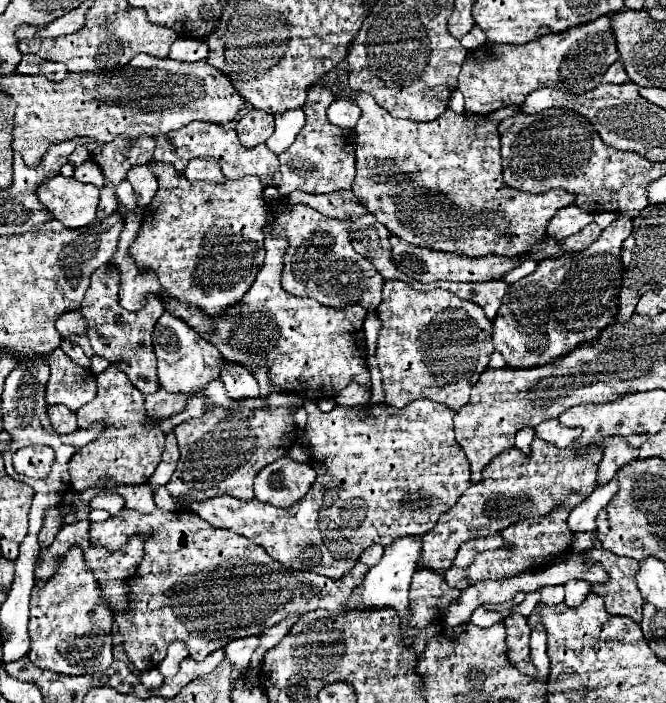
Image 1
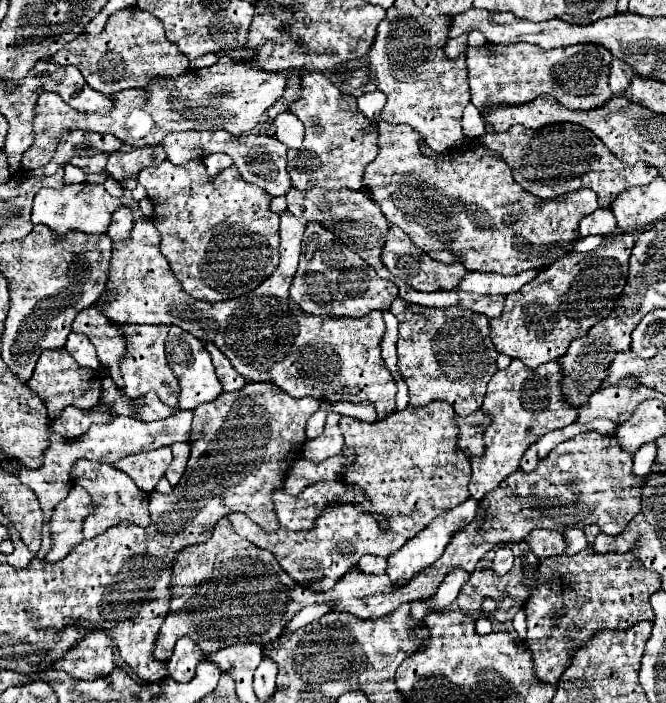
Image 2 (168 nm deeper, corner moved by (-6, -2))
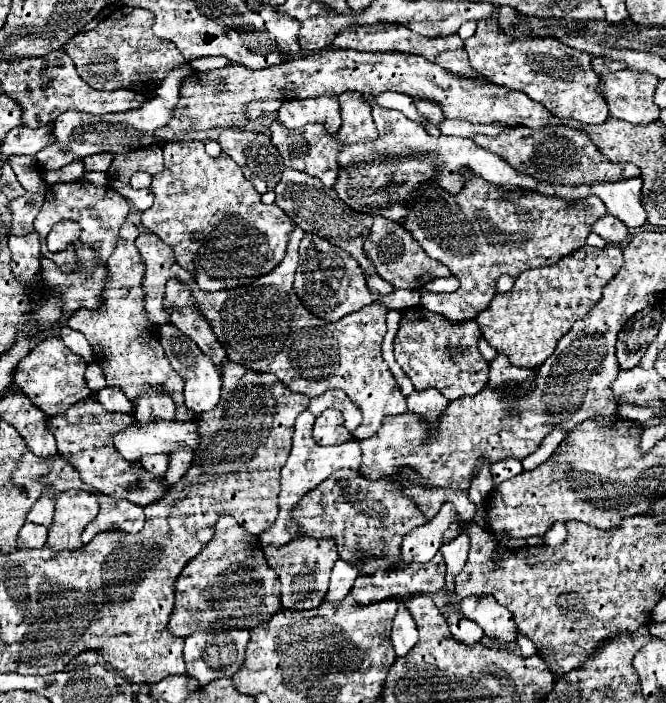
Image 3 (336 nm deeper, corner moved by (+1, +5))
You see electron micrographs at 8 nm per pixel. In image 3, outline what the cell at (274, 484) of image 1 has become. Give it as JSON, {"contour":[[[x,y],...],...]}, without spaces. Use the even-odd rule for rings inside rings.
{"contour":[[[357,471],[345,473],[345,489],[341,479],[331,475],[313,493],[301,499],[301,505],[293,511],[303,533],[315,539],[335,539],[339,559],[353,563],[361,569],[361,575],[373,575],[379,569],[401,567],[401,541],[403,537],[429,519],[413,505],[413,499],[403,495],[401,485],[391,479],[369,481]],[[345,503],[345,507],[341,507]]]}

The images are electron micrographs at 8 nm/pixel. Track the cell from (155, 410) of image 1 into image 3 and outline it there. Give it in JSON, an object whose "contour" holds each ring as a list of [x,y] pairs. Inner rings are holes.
{"contour":[[[105,387],[101,391],[95,391],[93,393],[93,399],[99,401],[105,409],[109,411],[119,411],[119,413],[129,413],[133,415],[131,411],[131,405],[129,405],[129,399],[125,397],[125,393],[121,393],[121,389],[117,387]]]}

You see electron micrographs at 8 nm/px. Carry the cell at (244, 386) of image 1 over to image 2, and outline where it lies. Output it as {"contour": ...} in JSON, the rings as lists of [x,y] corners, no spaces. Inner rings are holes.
{"contour":[[[206,344],[206,350],[212,356],[212,362],[216,366],[216,376],[220,380],[224,392],[238,392],[238,390],[242,390],[246,380],[240,374],[236,374],[236,370],[232,368],[230,360],[214,344]]]}

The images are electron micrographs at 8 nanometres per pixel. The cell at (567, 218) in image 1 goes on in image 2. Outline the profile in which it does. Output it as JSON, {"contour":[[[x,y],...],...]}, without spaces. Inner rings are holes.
{"contour":[[[600,208],[588,216],[584,216],[578,224],[580,236],[590,236],[590,234],[612,234],[616,230],[616,218],[612,216],[612,212],[608,208]]]}

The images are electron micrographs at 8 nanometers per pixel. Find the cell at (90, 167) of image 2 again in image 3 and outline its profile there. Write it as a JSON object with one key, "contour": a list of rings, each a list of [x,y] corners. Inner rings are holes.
{"contour":[[[97,153],[83,159],[85,171],[109,171],[113,161],[113,153]]]}

